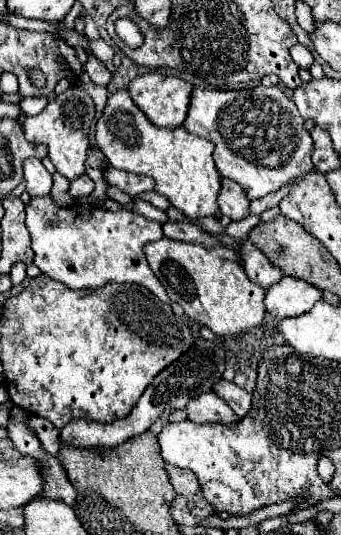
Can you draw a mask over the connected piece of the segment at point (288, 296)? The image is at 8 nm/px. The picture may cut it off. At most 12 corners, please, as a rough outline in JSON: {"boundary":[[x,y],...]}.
{"boundary":[[292,276],[268,288],[268,314],[282,320],[308,312],[320,288]]}

